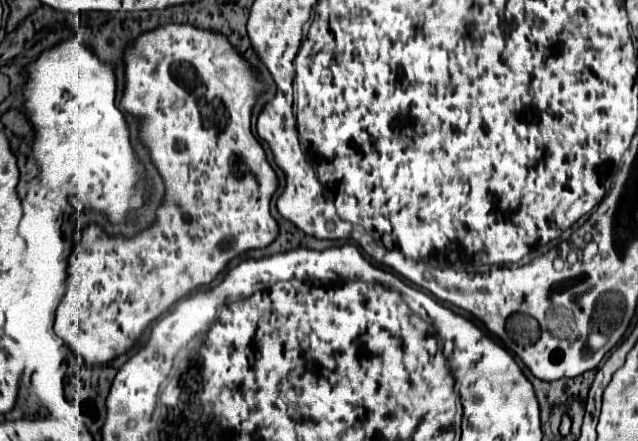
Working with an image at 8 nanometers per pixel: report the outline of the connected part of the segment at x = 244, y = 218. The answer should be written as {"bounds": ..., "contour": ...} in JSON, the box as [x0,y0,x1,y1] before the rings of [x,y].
{"bounds":[54,24,278,364],"contour":[[[168,24],[164,28],[152,30],[142,34],[128,50],[124,56],[124,64],[126,64],[126,88],[124,88],[124,96],[122,96],[122,106],[140,118],[142,128],[140,128],[140,136],[142,140],[146,140],[146,148],[150,152],[152,162],[156,164],[158,172],[162,174],[165,185],[165,196],[162,206],[156,212],[156,222],[152,228],[136,234],[134,238],[122,238],[122,236],[108,236],[102,228],[98,226],[88,226],[82,234],[82,242],[74,248],[72,256],[70,256],[70,280],[68,280],[68,290],[66,296],[62,298],[58,310],[56,310],[56,320],[54,320],[54,332],[64,338],[64,342],[70,344],[70,348],[80,354],[84,358],[86,364],[104,364],[110,362],[112,358],[124,354],[128,348],[132,348],[132,344],[140,338],[142,330],[156,320],[162,312],[166,312],[178,298],[186,296],[190,290],[202,286],[202,284],[210,284],[218,272],[236,256],[242,254],[246,250],[252,248],[264,248],[268,246],[276,236],[278,236],[278,224],[276,220],[270,216],[270,196],[274,194],[278,180],[276,174],[272,170],[272,166],[266,160],[266,154],[260,146],[260,142],[252,136],[250,132],[250,116],[252,116],[252,106],[254,100],[258,96],[258,92],[262,92],[262,82],[258,78],[258,74],[254,72],[254,68],[240,56],[234,52],[234,48],[230,46],[230,42],[218,34],[218,32],[208,32],[208,30],[200,30],[194,26],[178,26],[178,24]]]}

